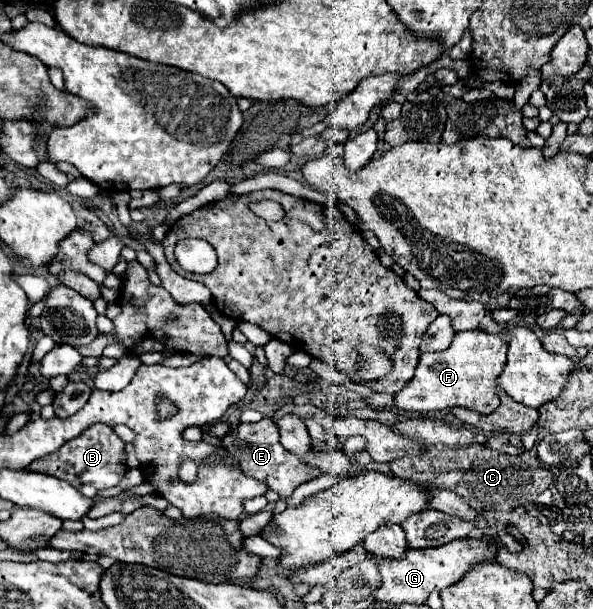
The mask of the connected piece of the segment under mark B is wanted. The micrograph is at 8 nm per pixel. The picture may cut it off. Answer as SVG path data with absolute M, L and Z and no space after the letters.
M98 423L86 429L84 433L80 433L78 437L74 437L74 441L68 441L66 445L62 445L62 449L58 449L56 453L50 453L34 461L28 469L36 473L52 475L56 479L64 479L70 485L74 485L82 495L94 497L98 491L120 483L122 471L127 470L126 459L121 459L126 458L124 448L125 443L122 443L120 437L114 433L114 429Z

